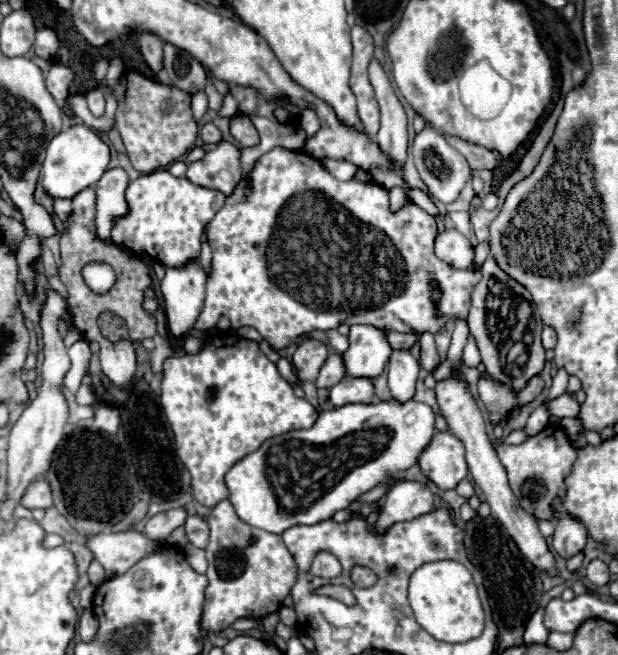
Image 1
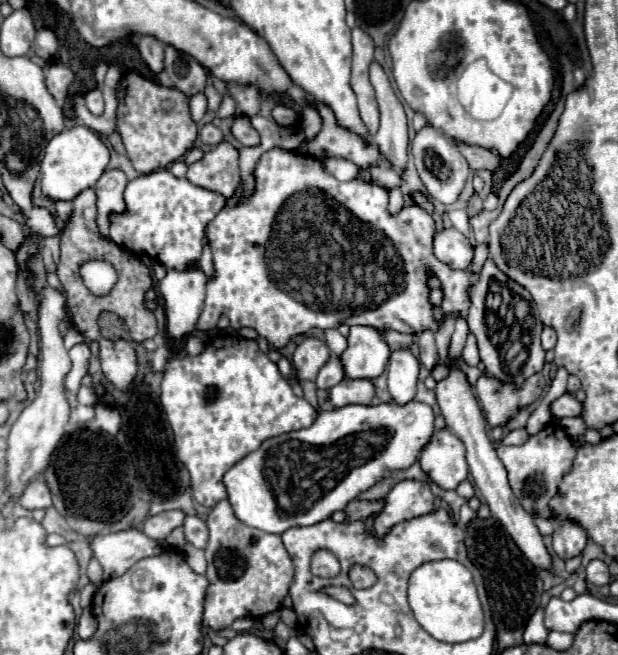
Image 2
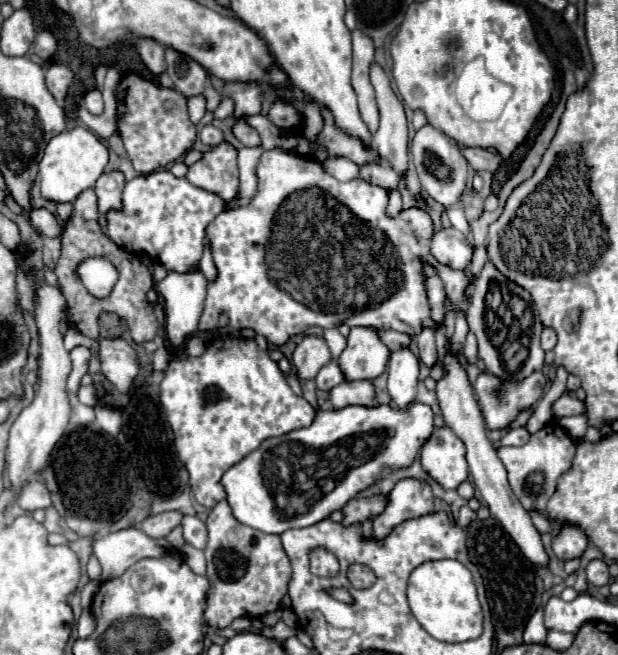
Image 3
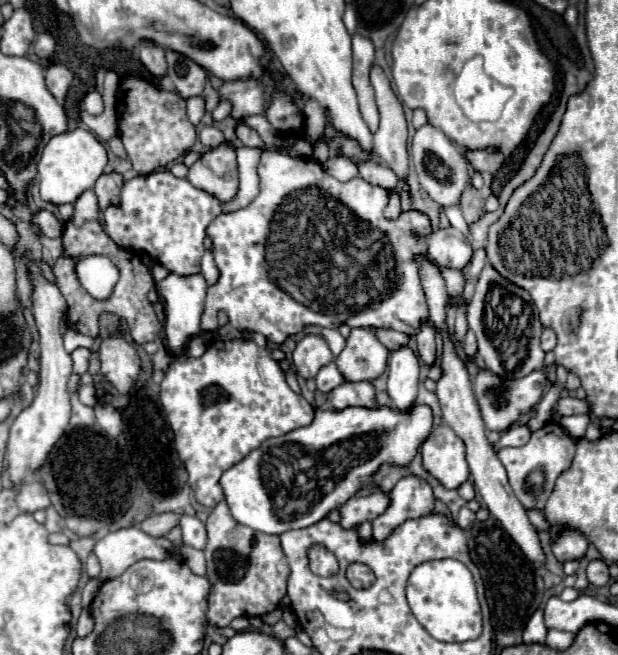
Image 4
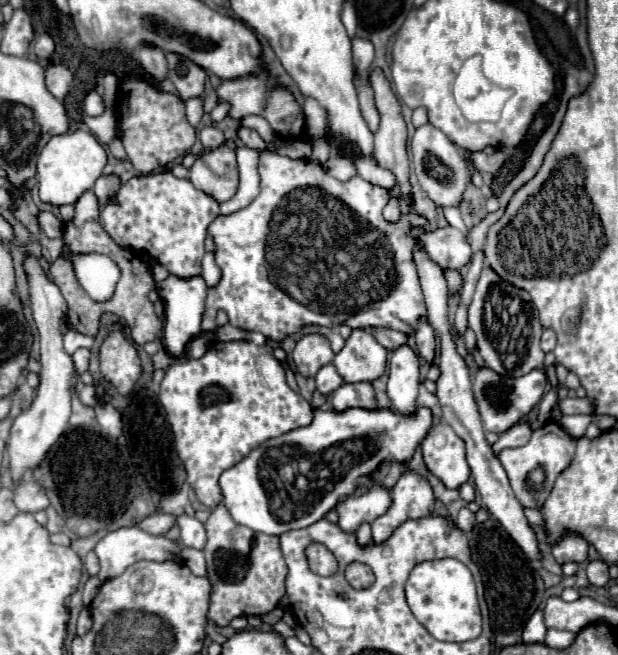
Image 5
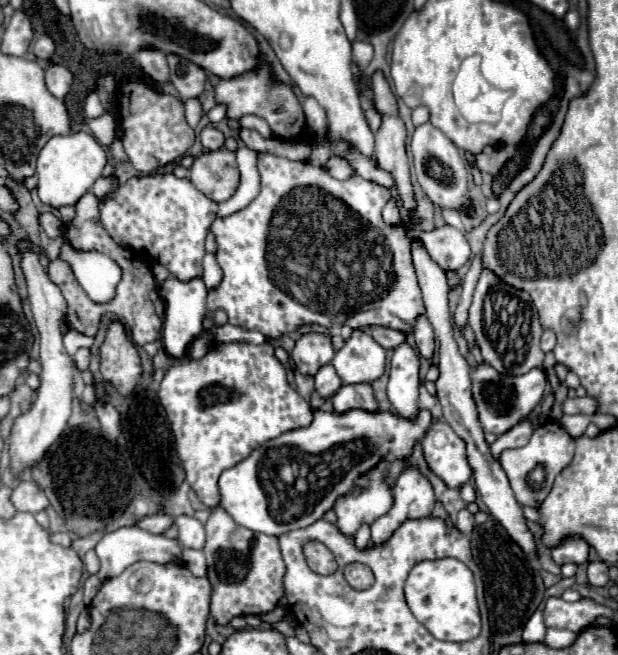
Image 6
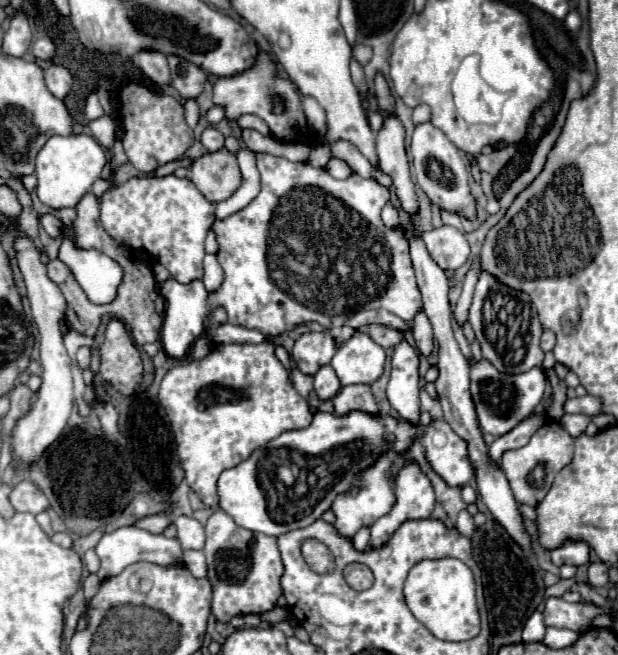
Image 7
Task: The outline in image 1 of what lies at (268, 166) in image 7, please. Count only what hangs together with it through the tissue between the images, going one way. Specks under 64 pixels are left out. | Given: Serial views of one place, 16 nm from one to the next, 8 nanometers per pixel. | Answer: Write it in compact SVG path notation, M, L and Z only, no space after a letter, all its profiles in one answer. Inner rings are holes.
M274 148L266 154L262 154L256 162L256 166L252 168L250 176L248 176L248 188L246 184L238 184L234 188L234 192L226 198L224 206L220 208L220 212L210 220L210 224L206 226L206 236L208 236L208 244L212 248L212 268L208 274L208 284L206 284L206 302L204 302L204 310L200 312L194 328L196 330L210 330L216 326L220 316L226 316L232 322L232 328L238 330L242 326L252 326L256 328L264 340L274 348L274 350L282 350L290 344L294 344L300 336L306 336L314 330L332 330L338 328L340 324L372 324L378 326L382 330L398 330L398 332L432 332L438 334L448 322L456 322L462 316L468 316L468 308L470 308L470 296L474 286L480 282L480 270L458 270L452 268L450 264L444 264L436 254L434 254L434 240L438 236L438 228L436 228L436 220L426 214L422 208L418 208L416 204L406 204L402 206L398 212L390 210L390 202L388 202L388 192L386 188L372 184L372 182L356 182L356 180L336 180L322 164L320 160L316 160L314 156L310 156L308 152L300 152L300 150L286 150L286 148ZM272 238L272 268L268 268L268 258L266 258L266 250ZM428 280L436 280L436 284L440 284L440 304L432 304L432 288L428 288Z

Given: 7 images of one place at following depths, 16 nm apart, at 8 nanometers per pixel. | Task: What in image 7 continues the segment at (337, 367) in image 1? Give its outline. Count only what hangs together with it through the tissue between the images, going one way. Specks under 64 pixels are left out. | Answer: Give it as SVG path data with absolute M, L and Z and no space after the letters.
M324 366L314 374L314 390L322 400L334 398L340 390L340 380L336 380L336 372L332 372L332 366Z

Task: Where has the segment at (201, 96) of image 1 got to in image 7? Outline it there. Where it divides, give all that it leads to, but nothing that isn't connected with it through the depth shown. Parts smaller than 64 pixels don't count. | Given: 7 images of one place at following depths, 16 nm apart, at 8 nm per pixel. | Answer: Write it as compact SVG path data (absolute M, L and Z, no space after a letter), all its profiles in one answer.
M188 100L186 102L186 122L190 128L194 128L200 120L200 106L196 100Z

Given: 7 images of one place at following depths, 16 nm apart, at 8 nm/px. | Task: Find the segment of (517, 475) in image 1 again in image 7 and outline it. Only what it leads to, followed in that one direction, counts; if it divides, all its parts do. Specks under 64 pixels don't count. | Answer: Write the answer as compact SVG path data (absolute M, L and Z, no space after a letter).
M544 424L536 430L532 440L516 450L506 450L502 454L502 468L506 472L506 478L510 482L510 488L520 504L538 506L540 500L548 494L552 488L554 476L572 462L574 456L574 438L560 426L560 424Z

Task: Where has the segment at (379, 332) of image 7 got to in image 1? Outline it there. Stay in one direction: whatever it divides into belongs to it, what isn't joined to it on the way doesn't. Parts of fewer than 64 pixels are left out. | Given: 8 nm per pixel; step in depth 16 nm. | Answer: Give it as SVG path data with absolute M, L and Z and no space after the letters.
M388 332L388 342L394 350L410 350L414 344L416 344L416 334L410 332L410 334L400 334L400 332Z

